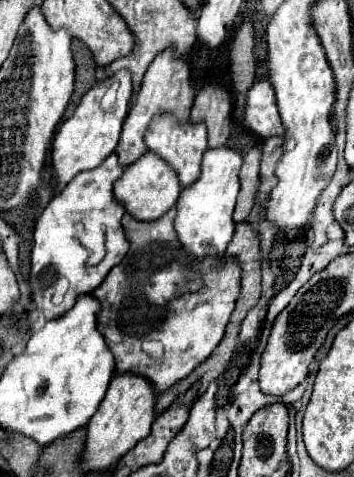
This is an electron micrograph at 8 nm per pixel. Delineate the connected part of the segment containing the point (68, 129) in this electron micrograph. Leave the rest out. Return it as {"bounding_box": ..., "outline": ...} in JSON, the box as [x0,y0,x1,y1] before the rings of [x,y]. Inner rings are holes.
{"bounding_box":[51,69,131,193],"outline":[[[121,69],[117,71],[115,79],[119,81],[119,91],[117,91],[117,101],[113,105],[113,109],[103,111],[101,109],[101,97],[103,97],[103,81],[95,83],[85,97],[81,99],[79,107],[75,109],[75,113],[63,121],[59,125],[59,131],[53,139],[53,147],[51,147],[51,163],[53,163],[53,175],[55,175],[55,189],[53,193],[61,193],[61,189],[81,171],[87,169],[95,169],[97,165],[101,165],[117,147],[119,141],[119,133],[123,127],[123,121],[129,113],[129,101],[131,101],[131,75]]]}

